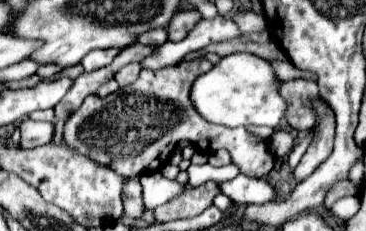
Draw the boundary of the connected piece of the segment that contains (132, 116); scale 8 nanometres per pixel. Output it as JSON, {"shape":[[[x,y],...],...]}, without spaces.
{"shape":[[[208,59],[182,61],[158,71],[142,69],[140,77],[128,85],[126,91],[110,93],[100,99],[98,95],[86,97],[82,107],[74,111],[64,127],[64,141],[70,149],[78,149],[80,155],[94,159],[116,171],[122,177],[140,177],[144,173],[160,169],[172,155],[176,143],[190,141],[204,153],[228,149],[232,163],[240,167],[240,173],[248,177],[266,177],[274,167],[274,155],[268,143],[250,135],[246,129],[218,127],[202,119],[190,103],[190,85],[198,75],[210,69]]]}

